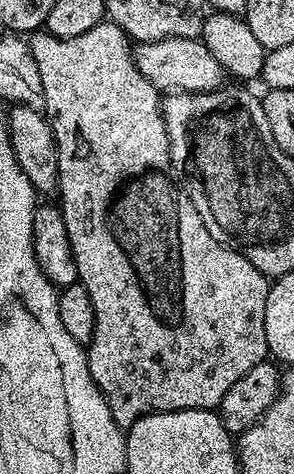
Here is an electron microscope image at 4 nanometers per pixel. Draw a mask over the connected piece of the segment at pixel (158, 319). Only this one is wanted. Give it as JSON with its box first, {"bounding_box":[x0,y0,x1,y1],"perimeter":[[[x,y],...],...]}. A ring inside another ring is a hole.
{"bounding_box":[27,21,270,430],"perimeter":[[[99,21],[90,31],[82,35],[74,35],[74,39],[58,39],[53,33],[37,31],[27,38],[30,55],[34,55],[34,64],[38,67],[38,75],[42,78],[42,95],[44,108],[50,127],[54,131],[56,158],[58,159],[58,179],[60,191],[58,207],[62,211],[62,219],[66,219],[66,231],[70,235],[70,251],[74,251],[74,263],[78,267],[77,282],[86,287],[90,301],[94,303],[94,339],[86,347],[90,375],[102,391],[106,399],[106,407],[110,407],[110,415],[114,415],[114,423],[127,430],[138,418],[147,413],[169,413],[170,411],[186,411],[187,409],[215,410],[222,403],[222,398],[250,367],[258,367],[269,356],[266,343],[266,299],[270,288],[269,278],[265,277],[250,259],[246,259],[237,249],[226,247],[206,231],[206,223],[202,223],[202,215],[190,203],[184,190],[174,180],[172,160],[170,159],[170,143],[166,135],[166,123],[162,108],[161,90],[155,89],[138,71],[133,46],[127,33],[122,31],[113,21]]]}

